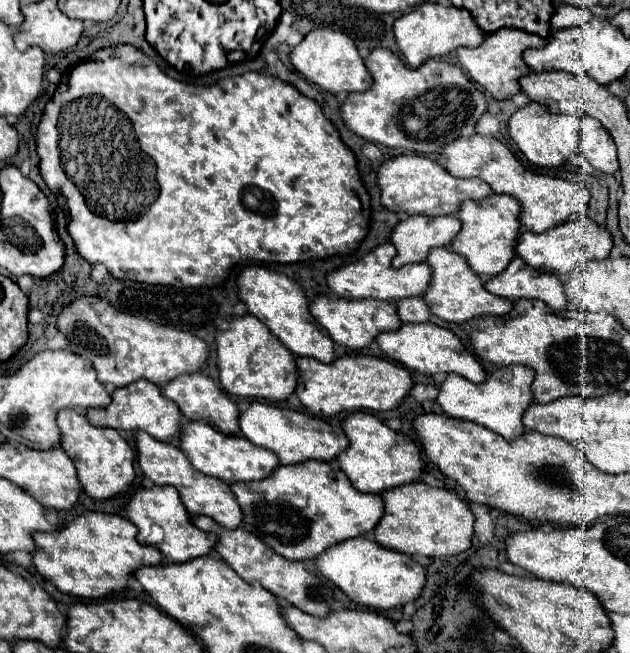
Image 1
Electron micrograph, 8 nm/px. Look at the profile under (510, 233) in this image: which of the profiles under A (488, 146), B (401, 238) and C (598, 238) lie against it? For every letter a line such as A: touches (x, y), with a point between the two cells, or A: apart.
A: touches (518, 202)
B: touches (460, 229)
C: touches (517, 242)

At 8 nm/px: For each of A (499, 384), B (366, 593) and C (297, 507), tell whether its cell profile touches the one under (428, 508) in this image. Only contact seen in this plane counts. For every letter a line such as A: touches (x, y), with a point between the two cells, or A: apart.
A: apart
B: touches (389, 547)
C: touches (382, 515)

